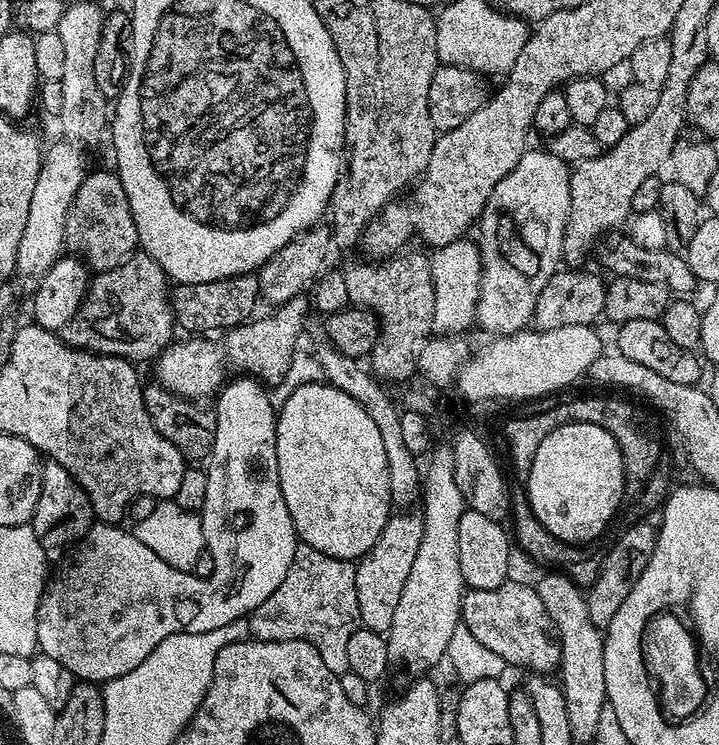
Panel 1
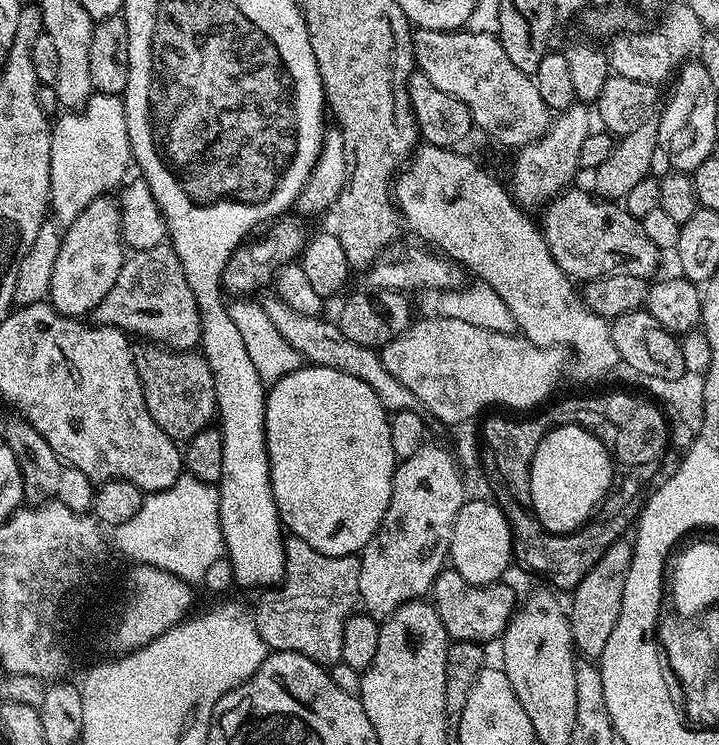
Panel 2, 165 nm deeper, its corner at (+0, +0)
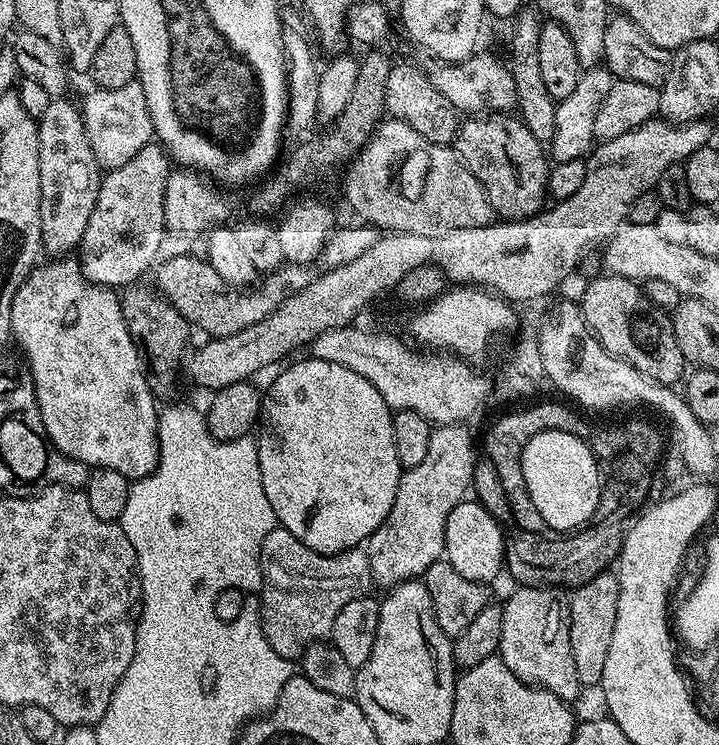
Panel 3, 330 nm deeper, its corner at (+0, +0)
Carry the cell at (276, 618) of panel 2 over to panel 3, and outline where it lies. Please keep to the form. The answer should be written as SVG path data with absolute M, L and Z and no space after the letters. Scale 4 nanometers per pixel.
M279 526L270 530L266 542L262 542L260 566L264 582L258 593L258 624L264 629L270 646L291 662L303 656L310 645L327 641L342 606L369 595L373 587L367 551L350 548L334 556L323 556L298 542L290 530Z

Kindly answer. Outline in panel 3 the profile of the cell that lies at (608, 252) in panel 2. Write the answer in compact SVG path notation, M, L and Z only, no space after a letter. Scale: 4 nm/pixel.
M506 112L467 117L456 132L453 145L460 160L479 179L497 217L527 220L543 209L550 171L547 159L545 162L543 158L546 150L519 117Z

